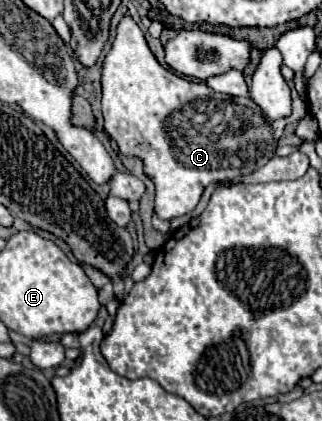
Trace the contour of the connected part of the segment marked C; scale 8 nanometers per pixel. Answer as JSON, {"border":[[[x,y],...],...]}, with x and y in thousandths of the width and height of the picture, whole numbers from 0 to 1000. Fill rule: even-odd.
{"border":[[[382,38],[363,57],[363,86],[345,119],[320,138],[314,162],[314,252],[320,252],[320,304],[363,337],[376,366],[425,371],[444,380],[450,418],[481,437],[481,508],[500,523],[537,523],[587,508],[637,442],[680,428],[724,428],[748,413],[804,404],[829,380],[848,375],[860,328],[848,318],[848,290],[780,233],[724,233],[661,219],[630,195],[593,195],[512,166],[469,128],[450,86],[407,38]]]}

